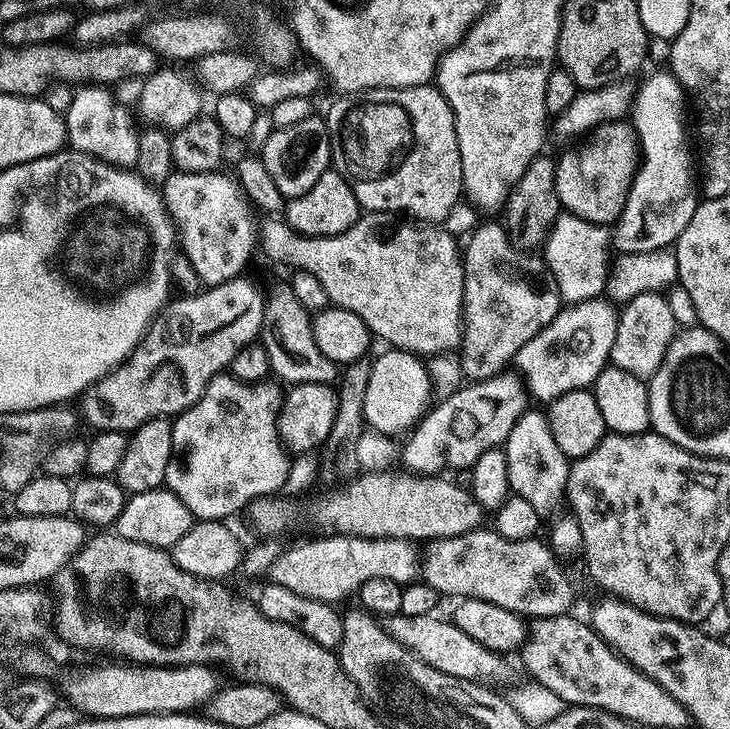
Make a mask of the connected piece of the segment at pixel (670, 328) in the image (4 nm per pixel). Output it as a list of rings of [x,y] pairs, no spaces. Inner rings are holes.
[[[660,292],[638,294],[619,309],[618,330],[614,334],[610,357],[611,367],[621,368],[641,378],[651,378],[658,366],[662,366],[662,358],[677,331],[678,326],[674,322],[674,314],[670,314],[667,295]]]

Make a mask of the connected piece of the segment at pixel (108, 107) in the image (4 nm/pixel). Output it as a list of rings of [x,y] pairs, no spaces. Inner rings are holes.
[[[84,86],[72,96],[68,112],[63,113],[68,131],[67,143],[73,152],[84,152],[115,168],[135,169],[138,162],[138,128],[132,125],[133,113],[114,99],[104,86]]]

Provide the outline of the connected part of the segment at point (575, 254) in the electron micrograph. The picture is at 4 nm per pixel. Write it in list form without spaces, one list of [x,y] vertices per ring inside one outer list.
[[[562,212],[545,240],[544,261],[558,286],[563,303],[577,304],[580,301],[601,297],[607,289],[610,267],[610,232],[605,225],[586,222],[569,212]]]

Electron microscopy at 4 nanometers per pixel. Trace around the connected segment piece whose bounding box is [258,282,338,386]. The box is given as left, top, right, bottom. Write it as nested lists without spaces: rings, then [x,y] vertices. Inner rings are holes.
[[[291,283],[276,284],[264,297],[264,313],[262,326],[258,337],[263,344],[266,354],[270,358],[271,375],[279,378],[285,385],[305,384],[318,382],[319,384],[332,384],[338,376],[338,365],[322,350],[318,350],[318,342],[314,342],[312,329],[312,316],[298,302]]]

